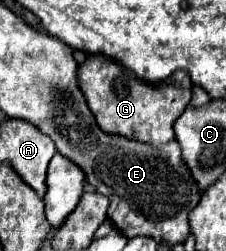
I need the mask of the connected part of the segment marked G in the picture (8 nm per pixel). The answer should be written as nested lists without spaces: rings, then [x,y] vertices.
[[[88,56],[84,64],[80,64],[78,68],[78,84],[86,96],[86,102],[92,110],[92,114],[96,116],[96,122],[98,126],[110,134],[110,136],[124,136],[124,138],[130,138],[130,140],[138,140],[142,144],[148,144],[148,146],[154,146],[154,148],[160,148],[164,144],[168,144],[168,140],[174,140],[174,122],[182,116],[182,112],[186,110],[186,106],[190,104],[190,98],[192,98],[192,80],[188,76],[186,70],[178,70],[176,72],[176,78],[170,78],[166,82],[156,84],[146,84],[142,80],[136,78],[134,72],[130,72],[128,68],[122,68],[120,64],[112,62],[110,58],[106,56]]]

